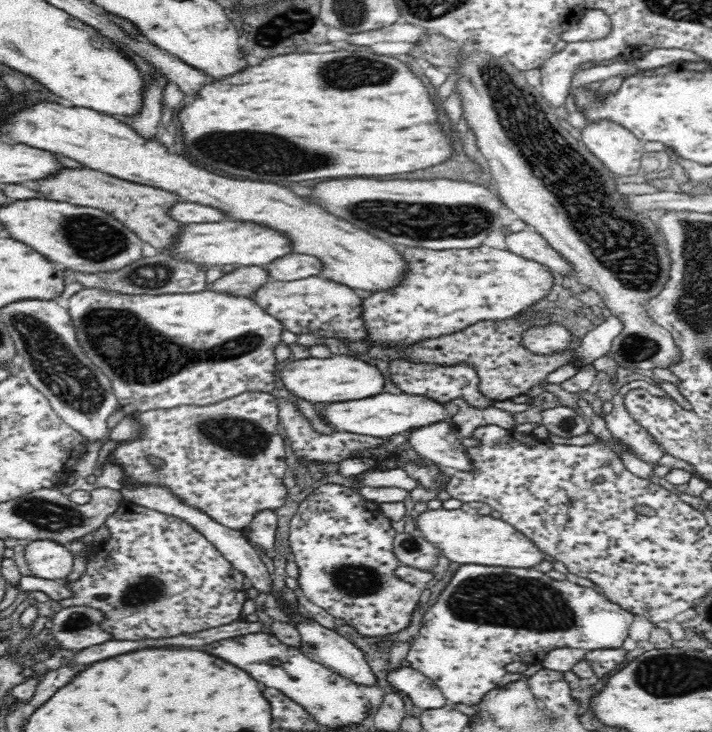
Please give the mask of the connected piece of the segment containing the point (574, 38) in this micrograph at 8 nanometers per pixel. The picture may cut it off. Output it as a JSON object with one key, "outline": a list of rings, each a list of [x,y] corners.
{"outline":[[[585,10],[574,24],[561,33],[566,42],[593,41],[605,39],[611,33],[611,18],[602,10]]]}

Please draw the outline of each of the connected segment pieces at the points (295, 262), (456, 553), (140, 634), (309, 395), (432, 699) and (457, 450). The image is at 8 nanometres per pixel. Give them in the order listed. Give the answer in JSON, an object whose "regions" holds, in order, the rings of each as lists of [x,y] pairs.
{"regions":[[[[290,252],[264,267],[270,280],[290,282],[316,276],[322,268],[322,262],[314,256]]],[[[428,508],[415,519],[424,539],[439,548],[441,554],[450,562],[462,564],[482,564],[484,566],[506,566],[512,568],[530,568],[536,566],[544,558],[542,551],[522,535],[510,527],[498,515],[477,515],[463,509]]],[[[122,500],[118,505],[116,512],[113,512],[105,522],[110,531],[110,537],[100,547],[96,547],[92,558],[88,560],[82,576],[77,580],[71,581],[62,579],[60,582],[71,591],[71,596],[58,600],[63,608],[70,607],[90,607],[104,613],[104,618],[98,620],[98,627],[102,627],[106,633],[112,635],[114,640],[142,640],[142,638],[170,638],[170,636],[180,636],[180,634],[192,634],[192,632],[200,632],[200,630],[208,630],[208,628],[216,628],[224,626],[231,622],[244,619],[242,614],[242,606],[248,598],[246,597],[245,574],[233,567],[233,564],[223,557],[223,554],[198,530],[188,524],[185,520],[176,518],[152,510],[139,504]]],[[[335,356],[333,358],[302,358],[286,362],[282,370],[278,371],[284,388],[294,397],[310,403],[342,403],[376,396],[384,388],[384,378],[378,367],[368,364],[363,357]]],[[[400,667],[398,670],[387,674],[387,681],[394,688],[402,690],[413,702],[415,709],[419,711],[432,708],[440,708],[448,704],[439,688],[420,671],[411,667]]],[[[448,420],[411,429],[407,442],[420,458],[439,468],[468,472],[473,467],[466,448]]]]}

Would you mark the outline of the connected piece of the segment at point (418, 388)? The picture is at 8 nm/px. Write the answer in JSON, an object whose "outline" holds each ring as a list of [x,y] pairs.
{"outline":[[[397,358],[388,361],[390,382],[394,383],[402,394],[431,398],[434,403],[449,405],[454,400],[464,400],[475,410],[484,410],[493,405],[492,398],[480,392],[479,376],[475,366],[467,362],[458,364],[436,364],[435,362],[415,362],[409,358]]]}

